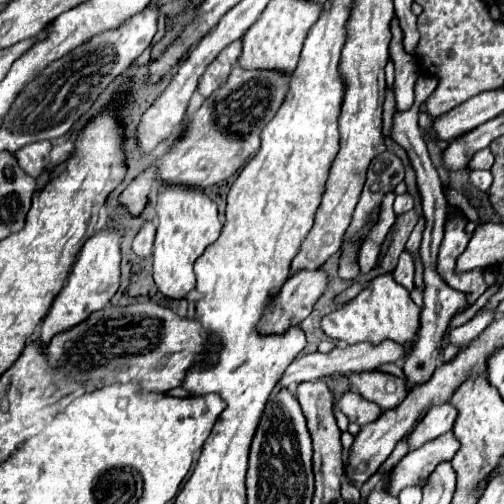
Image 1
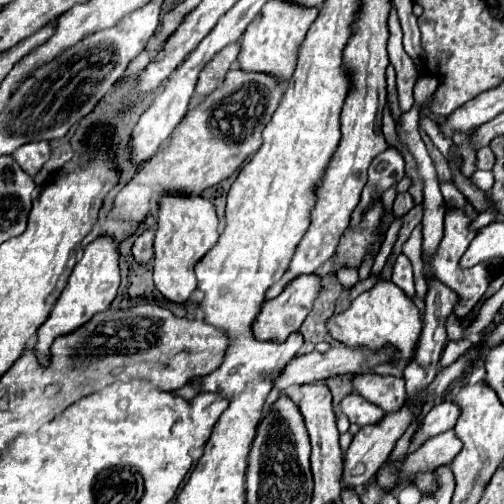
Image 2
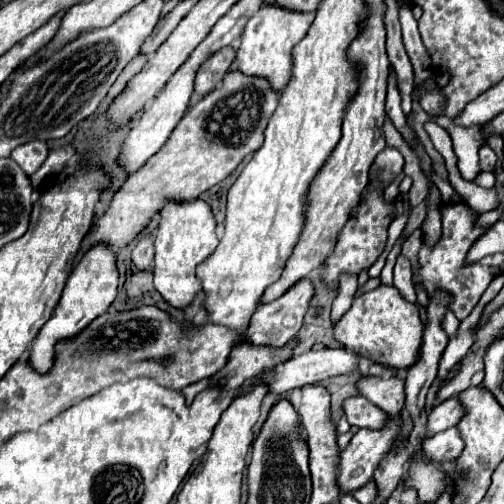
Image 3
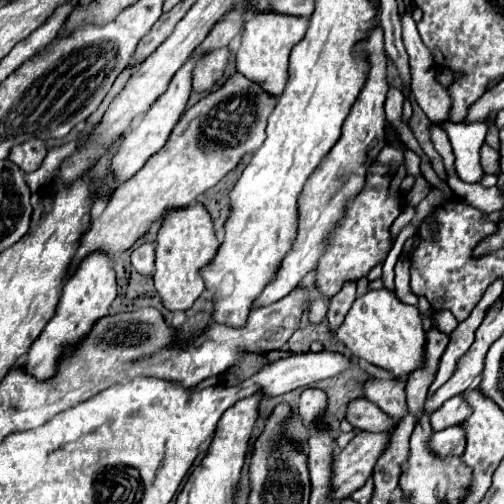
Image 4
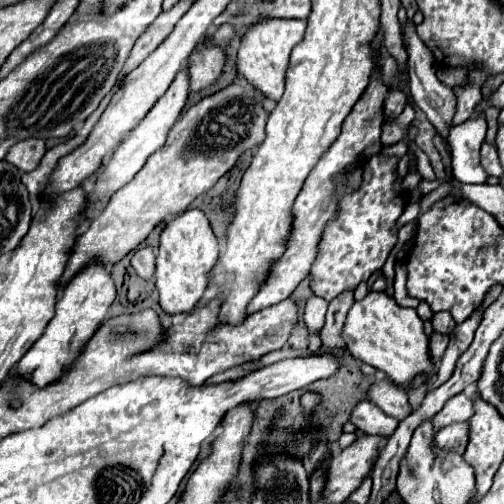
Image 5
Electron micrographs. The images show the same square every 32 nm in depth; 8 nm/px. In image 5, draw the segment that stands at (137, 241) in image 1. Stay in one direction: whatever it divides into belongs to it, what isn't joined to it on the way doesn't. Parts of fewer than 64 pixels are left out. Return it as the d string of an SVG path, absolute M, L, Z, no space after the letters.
M142 244L134 254L132 254L132 266L138 272L138 276L146 280L154 280L154 248L148 244Z

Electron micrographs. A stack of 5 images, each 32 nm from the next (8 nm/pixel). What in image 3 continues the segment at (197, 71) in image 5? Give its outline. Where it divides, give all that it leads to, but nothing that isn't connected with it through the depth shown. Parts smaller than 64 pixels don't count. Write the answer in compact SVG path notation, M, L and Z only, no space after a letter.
M226 46L220 52L216 52L216 56L212 56L212 60L208 60L208 64L204 64L204 68L200 68L200 72L196 74L194 90L202 96L210 94L222 82L234 58L236 58L236 50L232 46Z

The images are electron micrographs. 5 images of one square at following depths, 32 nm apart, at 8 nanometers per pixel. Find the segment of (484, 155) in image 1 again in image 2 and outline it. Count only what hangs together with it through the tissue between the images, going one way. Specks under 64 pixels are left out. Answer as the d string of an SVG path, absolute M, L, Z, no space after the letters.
M480 148L480 152L476 152L476 168L478 170L492 170L494 166L494 154L490 148Z

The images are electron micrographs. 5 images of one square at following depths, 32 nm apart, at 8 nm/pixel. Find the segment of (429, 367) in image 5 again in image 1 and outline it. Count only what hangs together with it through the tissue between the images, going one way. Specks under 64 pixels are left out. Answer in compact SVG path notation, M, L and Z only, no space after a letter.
M386 272L372 278L368 286L354 300L322 316L320 326L330 338L346 342L346 344L356 344L356 340L378 344L386 338L398 340L400 344L408 344L408 340L416 338L418 316L420 316L420 308L412 302L410 292L394 280L392 272Z

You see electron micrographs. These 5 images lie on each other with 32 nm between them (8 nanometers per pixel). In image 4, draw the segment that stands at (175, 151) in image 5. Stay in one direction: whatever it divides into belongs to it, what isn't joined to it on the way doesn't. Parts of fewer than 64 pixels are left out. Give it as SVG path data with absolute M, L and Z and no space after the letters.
M236 72L222 84L222 88L210 92L198 104L188 108L178 120L166 146L156 152L138 174L124 182L112 194L104 214L92 220L92 228L88 228L84 240L80 240L80 252L76 252L70 274L88 252L104 250L110 256L118 256L122 250L128 250L148 232L154 220L164 216L170 206L188 206L208 188L218 184L238 166L244 154L260 148L266 136L266 120L274 106L274 96L270 96L260 84Z

